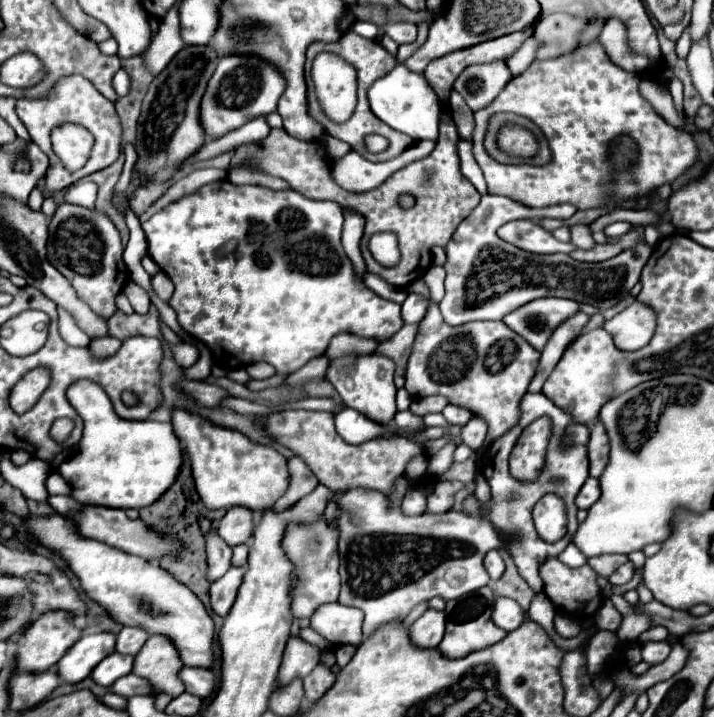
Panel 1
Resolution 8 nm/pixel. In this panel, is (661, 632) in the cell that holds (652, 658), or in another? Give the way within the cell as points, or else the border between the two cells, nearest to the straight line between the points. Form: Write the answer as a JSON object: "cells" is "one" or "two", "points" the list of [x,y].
{"cells":"two","points":[[639,643],[647,642],[647,640],[653,640],[654,642],[661,642],[661,640],[667,641]]}

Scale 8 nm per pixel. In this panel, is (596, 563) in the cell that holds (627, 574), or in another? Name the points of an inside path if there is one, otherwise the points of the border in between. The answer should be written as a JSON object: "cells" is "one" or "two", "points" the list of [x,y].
{"cells":"two","points":[[607,581],[608,577],[611,576],[613,572],[616,572],[623,564],[626,564],[628,561]]}

